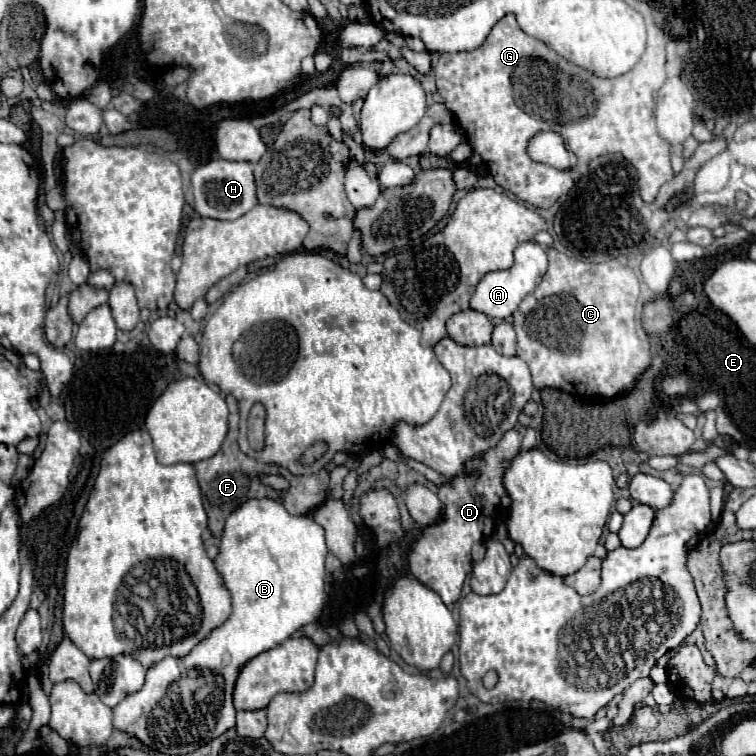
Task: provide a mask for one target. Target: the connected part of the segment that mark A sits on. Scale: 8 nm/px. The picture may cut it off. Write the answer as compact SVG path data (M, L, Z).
M535 241L521 243L515 249L515 263L513 263L511 269L487 273L479 281L479 285L477 285L477 289L475 289L473 297L471 297L471 309L481 311L491 319L493 317L507 319L519 307L519 303L541 283L545 271L547 271L547 253L545 253L545 249Z

